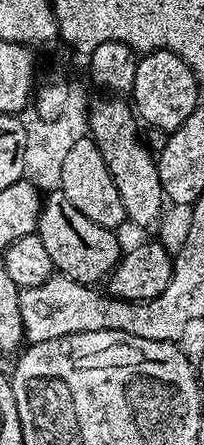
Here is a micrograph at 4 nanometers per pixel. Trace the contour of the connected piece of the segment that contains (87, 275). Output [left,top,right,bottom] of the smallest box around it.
[37,191,121,284]

